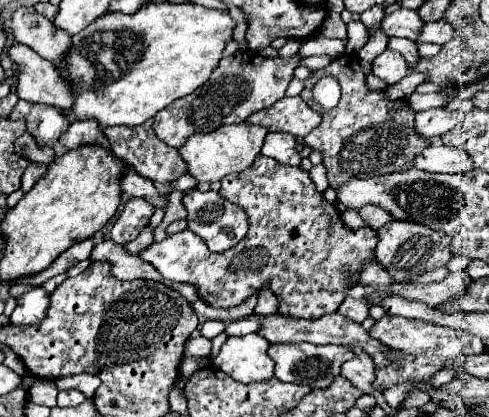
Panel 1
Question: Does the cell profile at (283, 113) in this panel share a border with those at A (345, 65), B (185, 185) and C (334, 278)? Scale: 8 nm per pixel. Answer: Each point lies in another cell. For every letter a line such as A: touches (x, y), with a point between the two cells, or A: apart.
A: touches (317, 125)
B: apart
C: apart

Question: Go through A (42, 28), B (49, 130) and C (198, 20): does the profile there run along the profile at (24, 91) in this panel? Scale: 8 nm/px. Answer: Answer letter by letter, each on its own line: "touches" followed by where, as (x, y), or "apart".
A: touches (35, 51)
B: touches (43, 103)
C: touches (66, 83)

